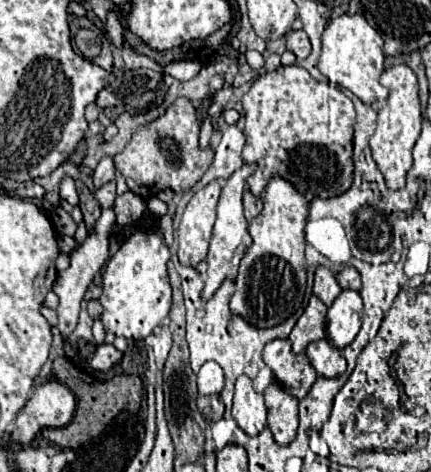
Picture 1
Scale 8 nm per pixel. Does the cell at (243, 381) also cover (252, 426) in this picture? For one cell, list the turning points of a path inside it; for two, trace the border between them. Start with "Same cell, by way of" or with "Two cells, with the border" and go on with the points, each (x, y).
Same cell, by way of (243, 404), (250, 424)

